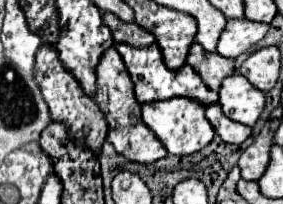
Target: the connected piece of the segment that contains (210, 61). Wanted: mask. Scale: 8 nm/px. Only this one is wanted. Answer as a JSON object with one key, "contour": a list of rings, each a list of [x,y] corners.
{"contour":[[[194,42],[190,46],[186,62],[200,74],[204,84],[214,92],[218,92],[218,88],[226,76],[234,74],[234,60],[224,58],[216,52],[206,52],[198,42]]]}

